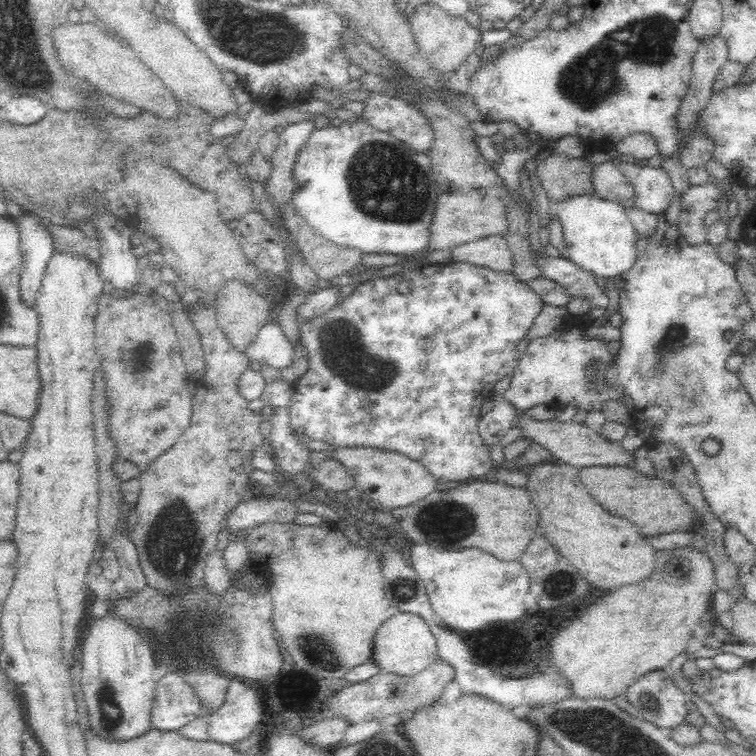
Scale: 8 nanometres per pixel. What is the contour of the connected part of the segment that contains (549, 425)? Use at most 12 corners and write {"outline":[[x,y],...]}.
{"outline":[[519,414],[523,436],[575,467],[635,468],[637,452],[575,420]]}

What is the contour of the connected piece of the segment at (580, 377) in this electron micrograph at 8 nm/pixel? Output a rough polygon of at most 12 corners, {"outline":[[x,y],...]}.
{"outline":[[578,328],[530,341],[503,393],[520,412],[585,413],[629,394],[615,356]]}

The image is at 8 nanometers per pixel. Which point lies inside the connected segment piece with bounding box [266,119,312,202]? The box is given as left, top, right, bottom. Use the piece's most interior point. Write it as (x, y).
(281, 185)

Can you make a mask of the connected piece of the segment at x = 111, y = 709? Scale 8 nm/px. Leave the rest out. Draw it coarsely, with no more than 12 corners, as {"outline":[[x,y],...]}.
{"outline":[[98,613],[81,641],[89,730],[130,742],[151,726],[154,656]]}

